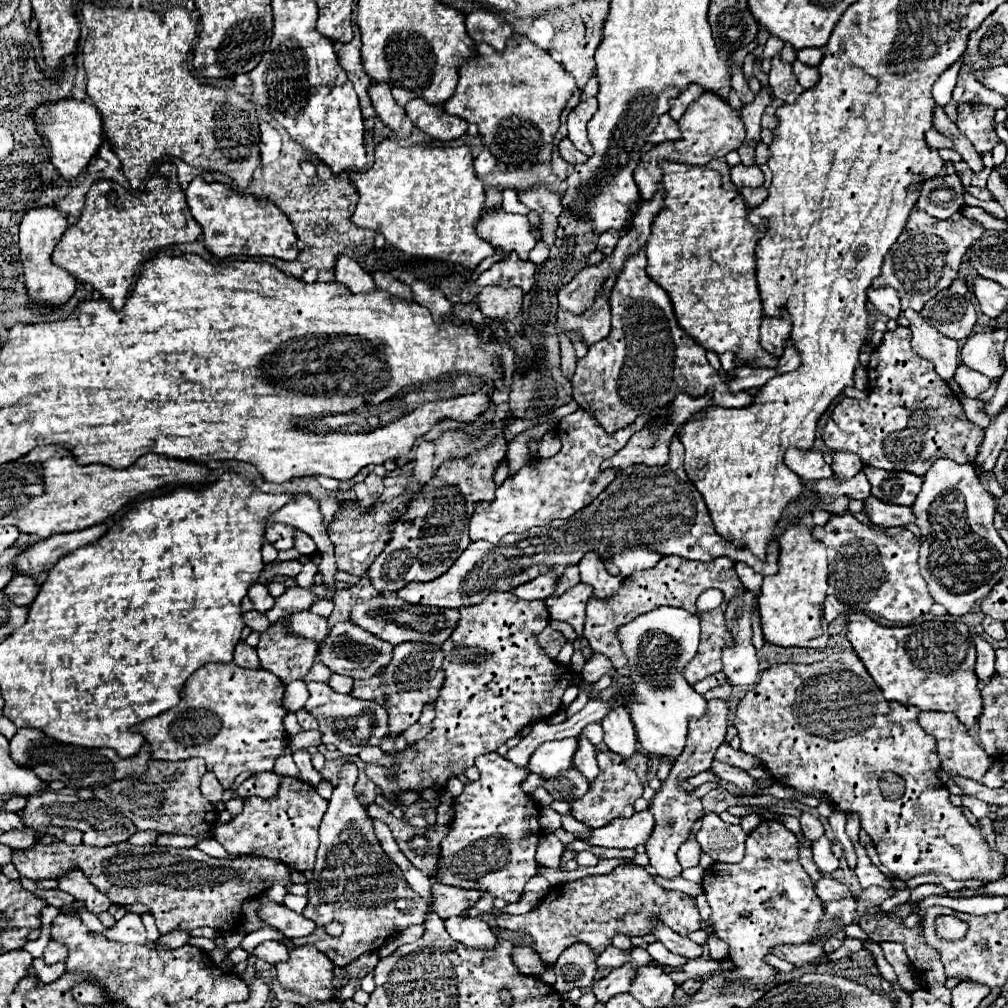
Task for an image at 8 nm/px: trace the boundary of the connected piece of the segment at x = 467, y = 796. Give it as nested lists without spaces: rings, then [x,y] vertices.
[[[498,753],[480,755],[476,759],[480,779],[468,783],[456,797],[454,819],[448,835],[440,843],[438,869],[432,875],[438,883],[488,891],[508,903],[518,903],[524,885],[536,875],[538,863],[534,859],[540,825],[538,807],[530,795],[522,791],[522,781],[530,775],[528,769],[516,767]]]

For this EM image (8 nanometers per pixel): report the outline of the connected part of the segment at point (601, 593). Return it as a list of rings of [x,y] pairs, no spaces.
[[[586,553],[582,561],[578,563],[580,567],[580,579],[583,583],[590,583],[594,589],[596,597],[610,597],[616,593],[616,585],[624,581],[622,575],[612,577],[602,563],[600,553]]]

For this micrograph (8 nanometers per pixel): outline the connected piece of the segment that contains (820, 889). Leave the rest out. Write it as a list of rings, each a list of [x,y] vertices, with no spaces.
[[[822,877],[822,879],[818,879],[816,885],[814,885],[814,889],[816,889],[816,895],[818,895],[824,903],[834,901],[834,899],[852,897],[850,889],[848,889],[844,883],[832,879],[832,877]]]

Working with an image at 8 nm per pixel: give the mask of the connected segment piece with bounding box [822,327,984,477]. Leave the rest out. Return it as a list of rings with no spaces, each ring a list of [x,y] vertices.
[[[898,327],[896,331],[886,331],[884,341],[870,355],[868,399],[840,401],[834,407],[826,427],[822,431],[822,439],[824,439],[826,447],[830,447],[830,451],[852,451],[852,453],[860,455],[864,465],[888,469],[888,471],[908,471],[908,473],[922,477],[922,475],[926,475],[926,471],[932,467],[932,463],[936,459],[946,457],[956,463],[968,463],[970,459],[974,459],[976,451],[982,443],[984,431],[966,417],[954,391],[948,387],[948,383],[944,383],[936,375],[934,363],[928,359],[922,359],[918,353],[912,351],[910,337],[912,337],[912,333],[908,327]]]

